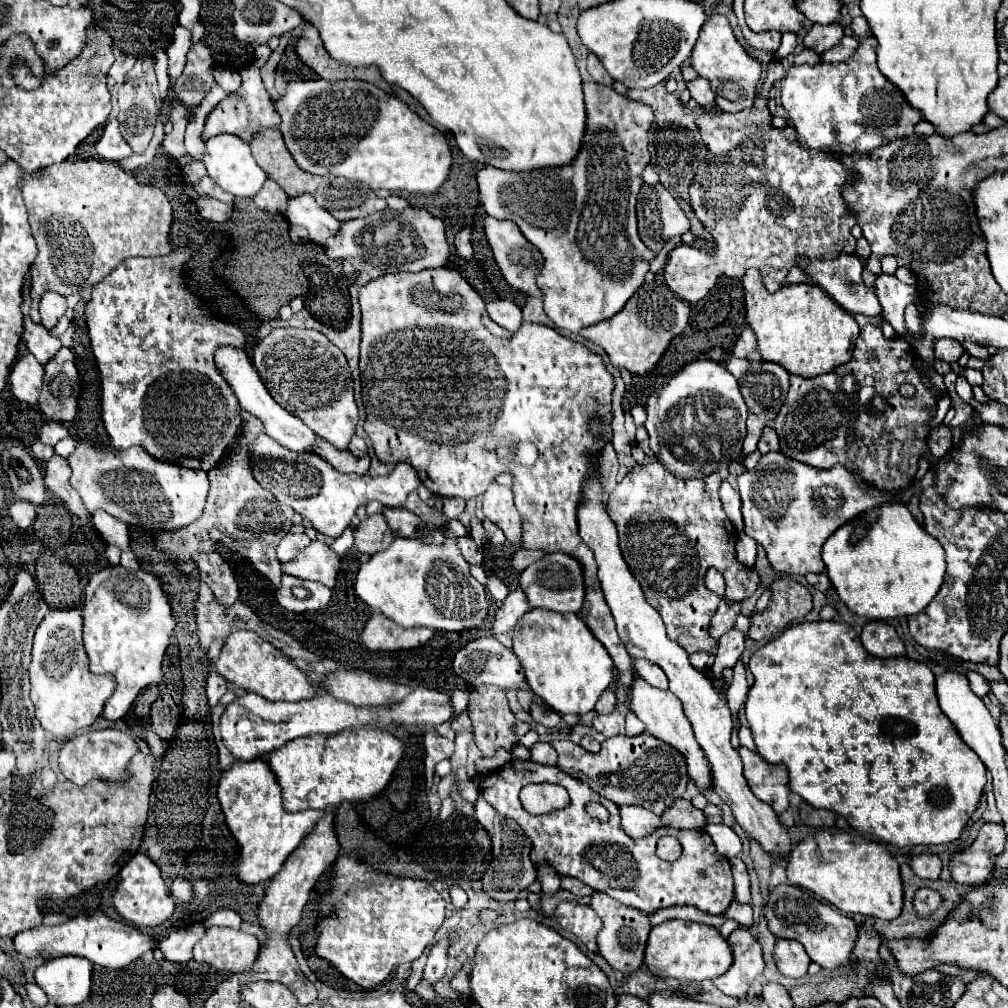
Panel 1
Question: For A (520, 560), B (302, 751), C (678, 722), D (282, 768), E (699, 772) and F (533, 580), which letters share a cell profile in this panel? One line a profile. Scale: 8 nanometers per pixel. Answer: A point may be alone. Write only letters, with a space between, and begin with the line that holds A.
A
B D
C E
F

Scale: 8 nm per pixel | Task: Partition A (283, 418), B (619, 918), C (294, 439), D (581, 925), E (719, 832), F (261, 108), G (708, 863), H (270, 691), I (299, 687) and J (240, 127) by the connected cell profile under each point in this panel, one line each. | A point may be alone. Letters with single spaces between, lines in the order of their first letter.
A C
B
D
E
F J
G
H I

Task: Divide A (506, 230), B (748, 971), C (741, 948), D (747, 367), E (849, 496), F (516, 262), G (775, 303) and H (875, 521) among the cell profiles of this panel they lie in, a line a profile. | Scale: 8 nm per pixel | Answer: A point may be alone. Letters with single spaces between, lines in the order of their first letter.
A F
B C
D
E
G
H

